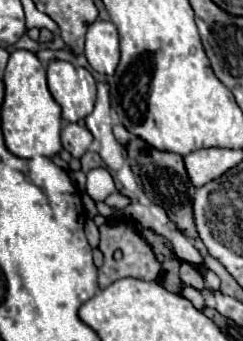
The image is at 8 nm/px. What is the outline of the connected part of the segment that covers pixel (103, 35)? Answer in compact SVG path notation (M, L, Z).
M96 19L86 33L86 51L88 63L94 71L112 75L120 61L120 47L118 47L118 31L112 21Z

